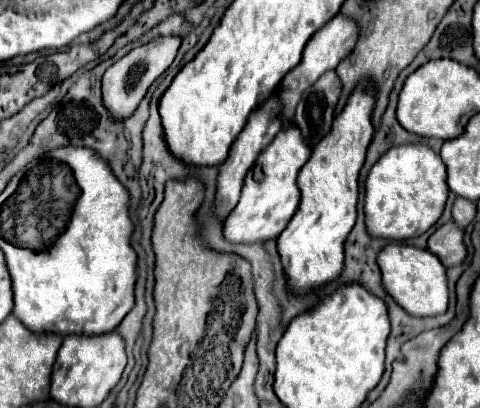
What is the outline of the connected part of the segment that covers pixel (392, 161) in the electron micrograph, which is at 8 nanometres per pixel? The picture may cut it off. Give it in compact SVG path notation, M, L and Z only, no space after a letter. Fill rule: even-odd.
M425 144L389 148L371 168L365 182L367 232L379 238L407 240L425 234L443 214L449 196L445 164Z

